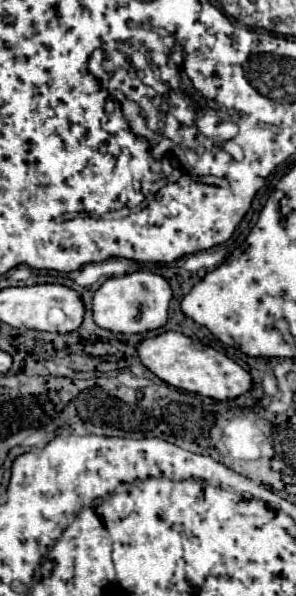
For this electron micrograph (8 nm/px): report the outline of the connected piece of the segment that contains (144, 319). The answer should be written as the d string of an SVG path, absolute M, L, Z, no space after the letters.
M136 271L122 277L110 277L104 285L94 293L92 311L94 321L102 329L112 333L146 333L152 329L160 329L168 321L168 307L172 301L170 283L156 273Z

